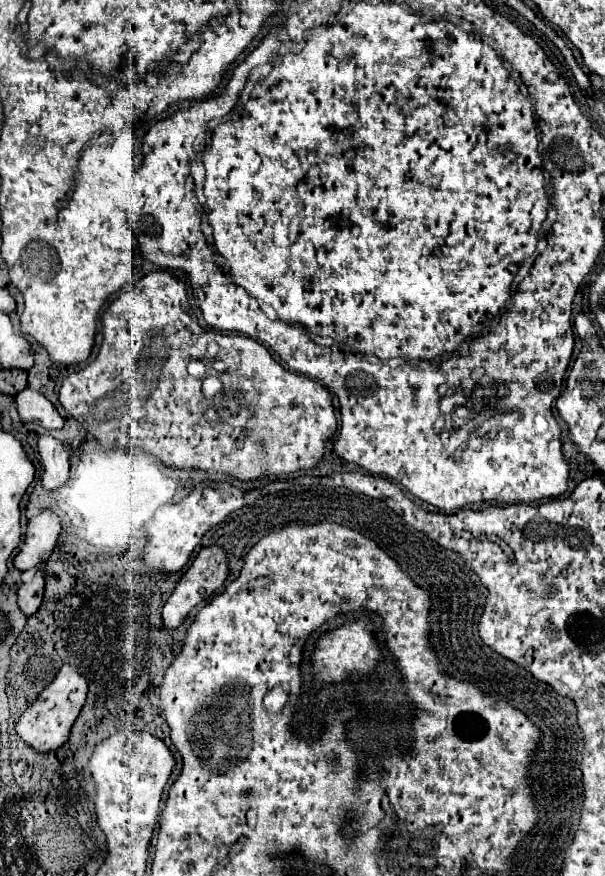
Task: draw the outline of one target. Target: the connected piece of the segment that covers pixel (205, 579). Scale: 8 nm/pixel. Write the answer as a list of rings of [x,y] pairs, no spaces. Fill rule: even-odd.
[[[204,547],[204,549],[200,549],[198,557],[192,561],[190,569],[182,575],[182,579],[178,581],[174,593],[168,597],[168,601],[164,605],[162,623],[168,629],[168,633],[172,633],[174,629],[178,629],[182,625],[182,621],[188,617],[192,607],[196,607],[198,603],[210,599],[214,595],[214,591],[224,585],[226,577],[228,577],[228,559],[226,559],[224,549],[220,549],[220,547]]]

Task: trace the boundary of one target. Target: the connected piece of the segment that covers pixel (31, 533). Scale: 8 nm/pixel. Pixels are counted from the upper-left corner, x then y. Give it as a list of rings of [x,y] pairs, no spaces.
[[[42,511],[40,515],[28,519],[24,541],[14,557],[14,567],[18,571],[26,571],[42,565],[52,555],[60,529],[60,517],[56,517],[52,511]]]

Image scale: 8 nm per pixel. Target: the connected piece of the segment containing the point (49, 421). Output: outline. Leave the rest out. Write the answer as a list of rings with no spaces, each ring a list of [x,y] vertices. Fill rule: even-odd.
[[[32,389],[20,391],[16,395],[16,407],[18,407],[18,415],[24,423],[40,425],[46,431],[62,429],[64,419],[58,415],[54,405],[38,391],[32,391]]]

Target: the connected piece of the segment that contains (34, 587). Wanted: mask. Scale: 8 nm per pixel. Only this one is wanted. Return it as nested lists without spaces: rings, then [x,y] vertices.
[[[36,573],[36,577],[30,583],[20,585],[18,589],[18,607],[20,611],[30,617],[32,613],[38,611],[42,603],[42,593],[44,593],[44,573]]]

